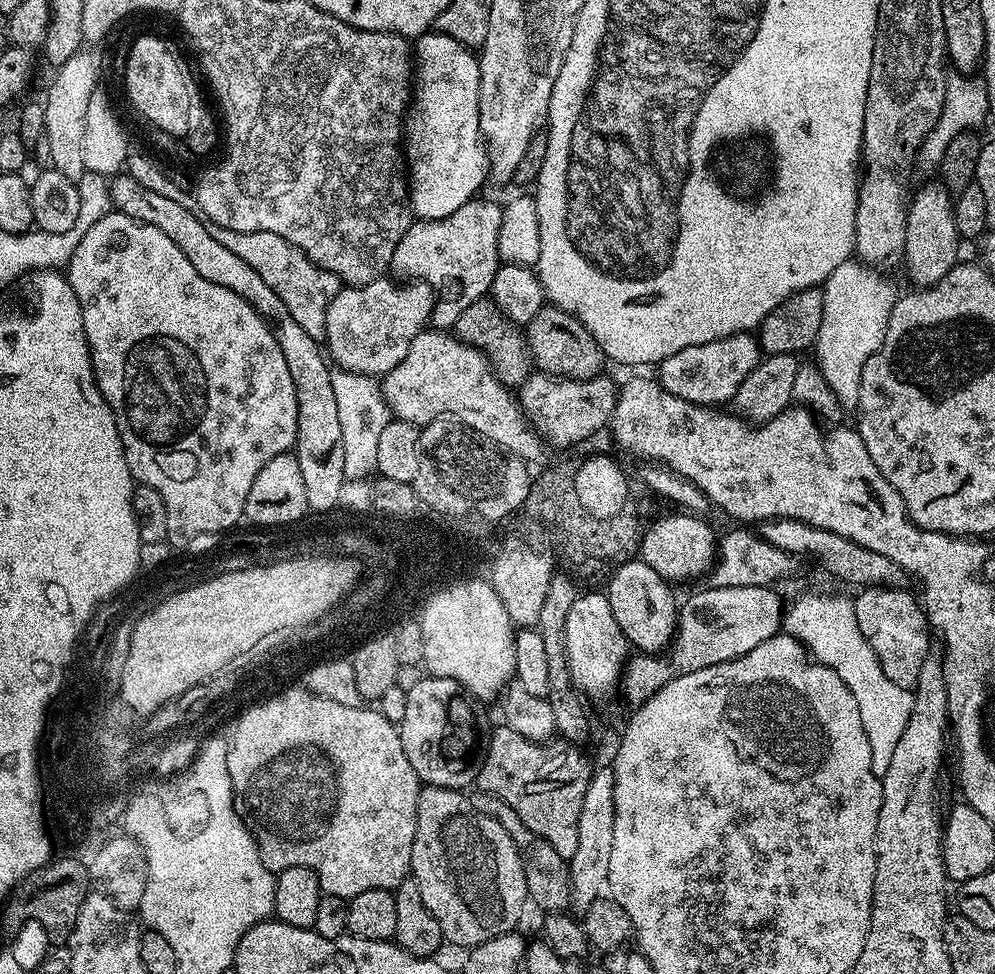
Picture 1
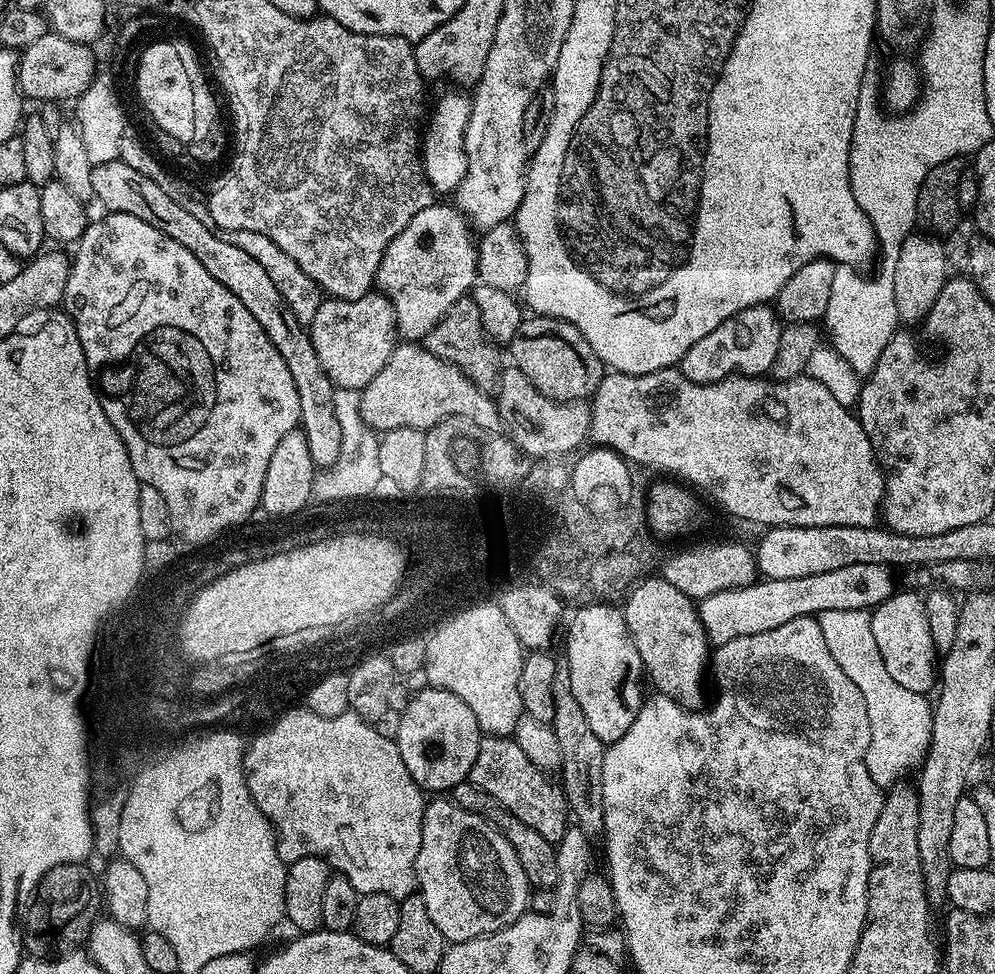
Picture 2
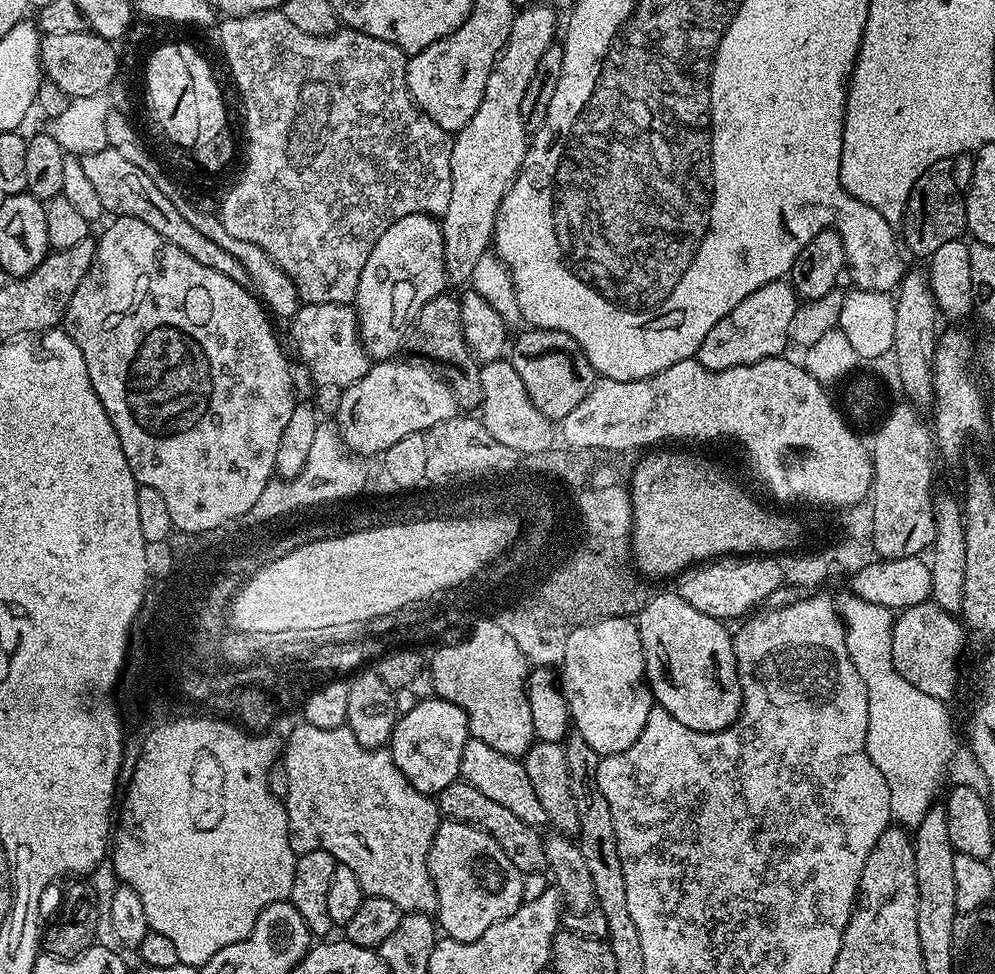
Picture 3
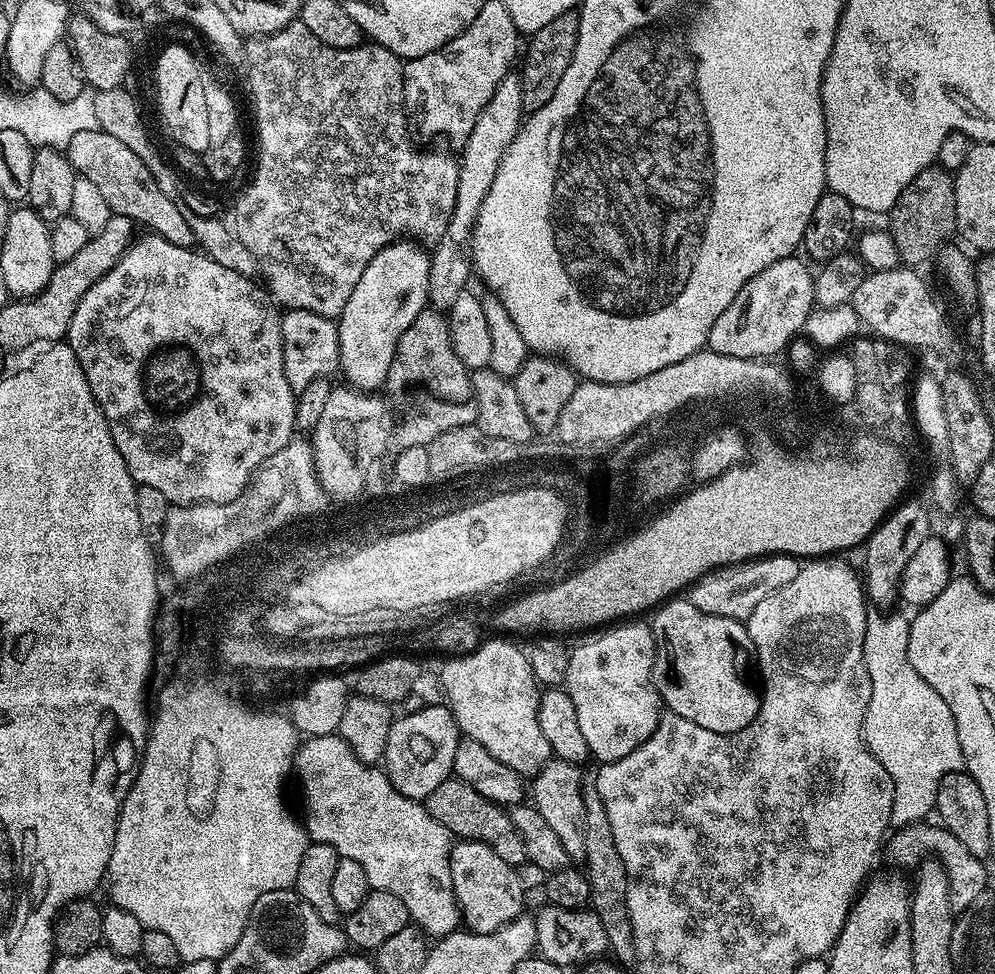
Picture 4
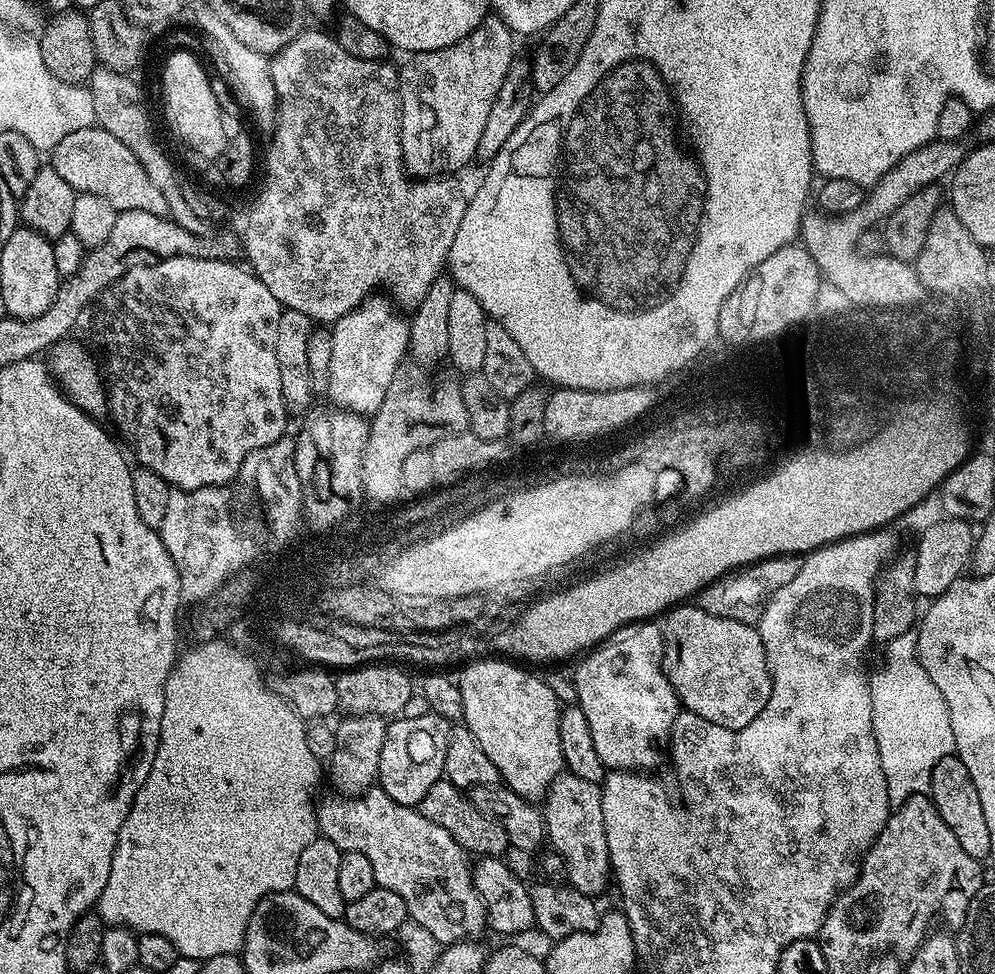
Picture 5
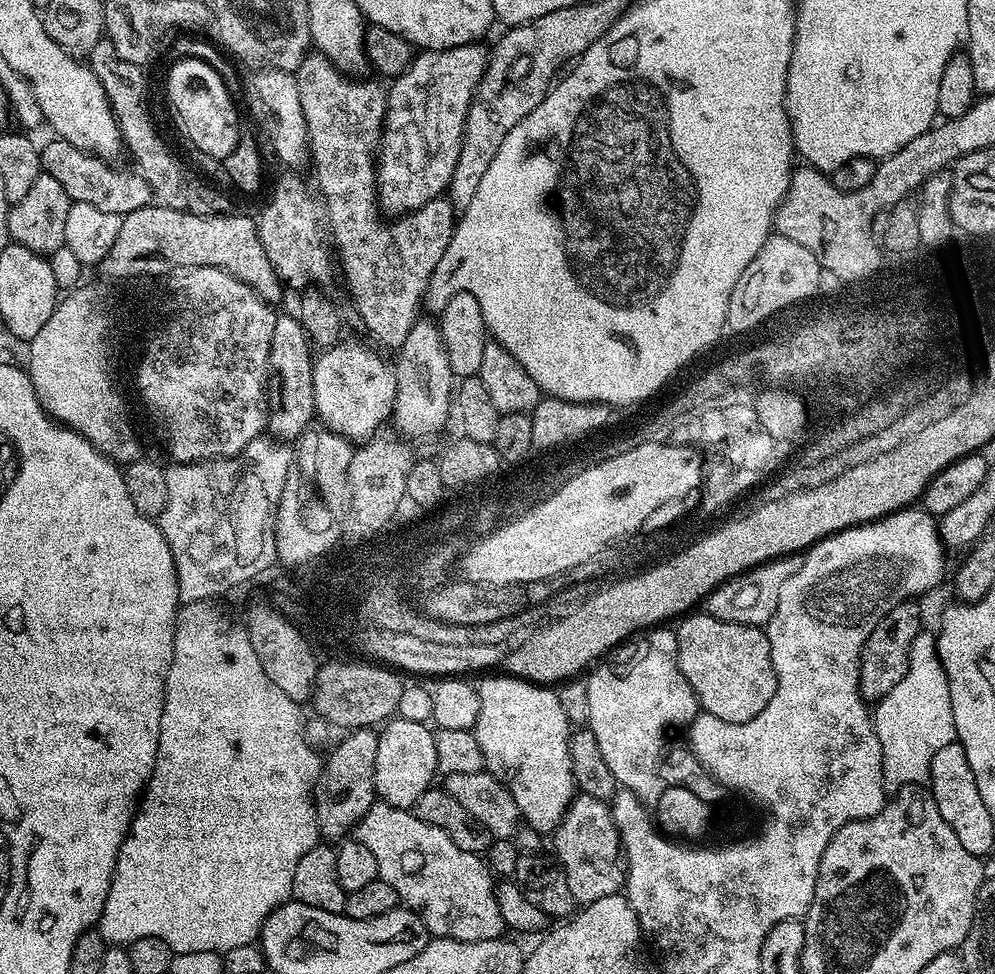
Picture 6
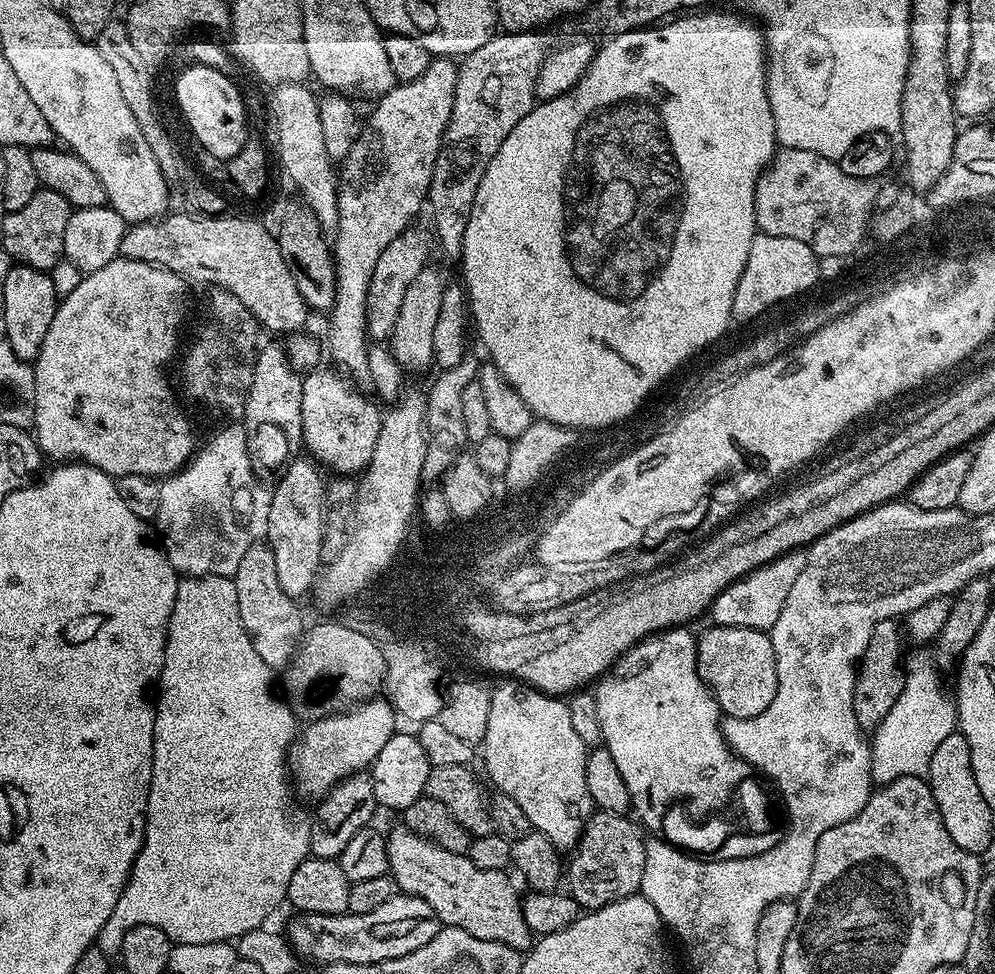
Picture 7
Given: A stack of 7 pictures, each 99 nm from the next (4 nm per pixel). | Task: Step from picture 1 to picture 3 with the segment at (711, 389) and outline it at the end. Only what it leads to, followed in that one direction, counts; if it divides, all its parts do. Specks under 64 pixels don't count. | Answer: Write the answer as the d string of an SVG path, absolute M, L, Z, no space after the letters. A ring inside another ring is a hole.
M787 279L775 280L742 298L738 306L722 322L702 338L694 359L698 361L707 372L721 372L734 366L753 364L771 356L781 355L783 349L790 344L790 335L794 316L798 307L796 291L792 289Z

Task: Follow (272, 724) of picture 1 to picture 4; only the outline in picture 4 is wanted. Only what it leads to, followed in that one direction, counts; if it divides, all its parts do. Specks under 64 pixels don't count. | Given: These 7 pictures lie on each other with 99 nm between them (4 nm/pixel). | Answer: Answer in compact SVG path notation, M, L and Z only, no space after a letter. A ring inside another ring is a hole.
M339 734L307 737L296 750L294 772L297 777L300 775L300 788L304 791L304 816L302 812L302 823L309 837L311 837L315 843L334 846L334 850L341 858L349 860L350 862L358 862L358 866L362 866L362 870L366 870L369 889L377 892L395 894L406 906L409 921L429 937L439 938L449 936L452 932L457 931L457 929L461 927L462 917L460 915L460 908L456 904L456 895L452 893L452 879L450 878L450 858L452 857L454 837L451 832L446 830L446 826L442 826L438 822L434 822L434 818L430 818L430 814L424 809L424 805L421 801L411 800L402 794L398 794L398 790L394 790L394 786L388 781L387 772L381 770L379 767L364 764L352 753L348 743L346 743Z

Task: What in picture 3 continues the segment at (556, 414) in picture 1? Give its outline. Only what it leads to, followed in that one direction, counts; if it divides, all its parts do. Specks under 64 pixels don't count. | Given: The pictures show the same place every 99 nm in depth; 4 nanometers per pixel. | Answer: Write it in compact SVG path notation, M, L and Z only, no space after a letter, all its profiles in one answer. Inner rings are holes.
M501 358L480 364L480 412L478 419L490 430L496 441L510 446L510 450L519 452L521 456L537 455L547 452L553 447L553 421L544 417L542 412L530 402L530 394L526 394L526 386L522 386L522 378L518 378L518 370L514 370L511 359Z

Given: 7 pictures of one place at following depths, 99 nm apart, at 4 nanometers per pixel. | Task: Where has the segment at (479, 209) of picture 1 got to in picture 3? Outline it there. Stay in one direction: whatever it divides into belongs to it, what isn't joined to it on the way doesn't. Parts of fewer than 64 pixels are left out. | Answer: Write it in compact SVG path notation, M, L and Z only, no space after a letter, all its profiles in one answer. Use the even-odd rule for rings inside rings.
M414 213L394 222L375 243L374 250L370 250L370 258L366 258L366 266L362 266L362 278L356 291L356 323L365 353L376 362L393 359L399 353L396 351L405 347L422 306L426 306L426 302L445 291L447 279L444 265L444 230L441 221L428 213Z

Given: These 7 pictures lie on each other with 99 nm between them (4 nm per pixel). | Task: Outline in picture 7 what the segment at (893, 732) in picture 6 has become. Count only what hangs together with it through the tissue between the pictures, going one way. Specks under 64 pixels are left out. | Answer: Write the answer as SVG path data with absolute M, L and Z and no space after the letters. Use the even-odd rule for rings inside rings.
M928 650L916 651L920 652L906 660L902 694L898 694L894 706L890 706L890 714L882 718L870 736L870 770L877 785L889 784L907 776L927 777L934 750L938 750L938 745L958 728L956 705L953 697L944 693L944 684L940 681L942 672L933 653Z

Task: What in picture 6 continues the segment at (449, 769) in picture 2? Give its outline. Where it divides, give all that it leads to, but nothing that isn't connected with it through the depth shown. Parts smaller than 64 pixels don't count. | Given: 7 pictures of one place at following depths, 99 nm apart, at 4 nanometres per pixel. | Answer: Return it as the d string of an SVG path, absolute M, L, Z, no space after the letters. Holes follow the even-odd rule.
M393 718L378 732L378 758L374 758L374 786L377 797L395 808L415 809L418 798L433 787L438 773L438 750L434 750L435 731L422 721Z

